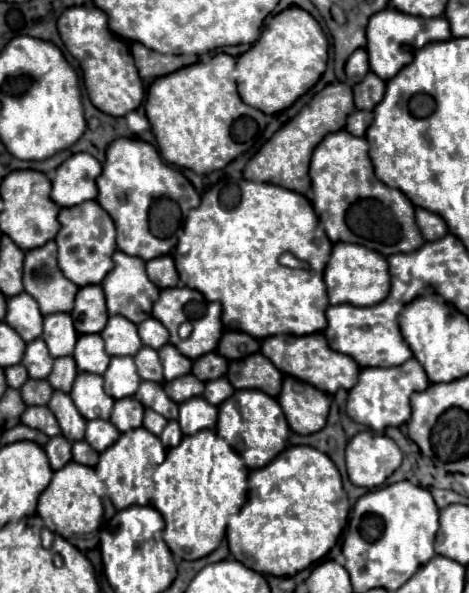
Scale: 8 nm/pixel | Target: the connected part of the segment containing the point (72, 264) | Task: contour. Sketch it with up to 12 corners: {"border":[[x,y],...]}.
{"border":[[97,201],[59,211],[59,267],[75,285],[113,269],[115,225]]}

